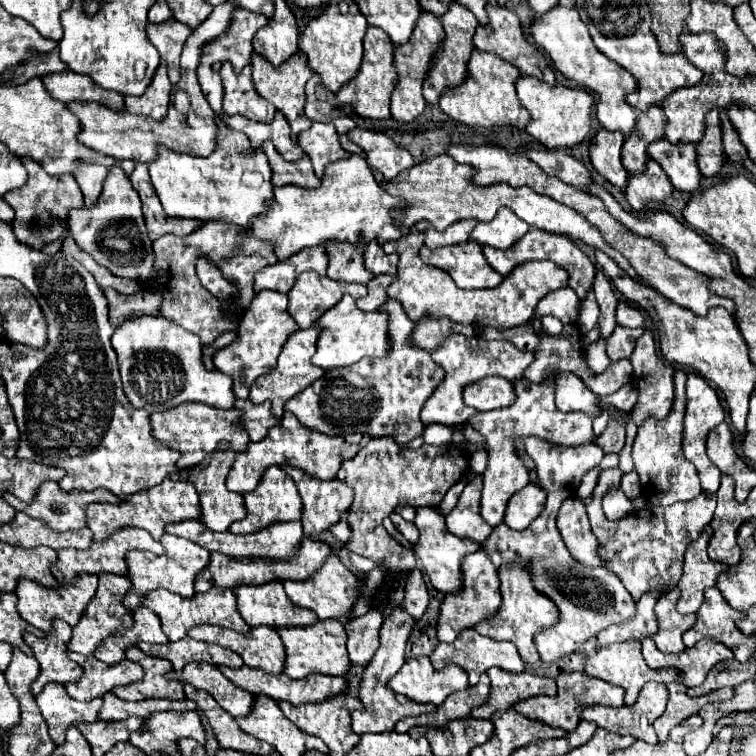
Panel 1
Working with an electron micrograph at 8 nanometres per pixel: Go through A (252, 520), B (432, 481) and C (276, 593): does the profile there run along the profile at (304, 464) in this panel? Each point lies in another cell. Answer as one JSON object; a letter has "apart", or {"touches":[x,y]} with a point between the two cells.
{"A":{"touches":[262,478]},"B":{"touches":[350,457]},"C":"apart"}

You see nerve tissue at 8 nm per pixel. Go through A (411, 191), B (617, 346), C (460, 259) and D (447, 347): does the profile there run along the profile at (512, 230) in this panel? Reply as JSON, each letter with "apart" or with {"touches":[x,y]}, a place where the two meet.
{"A":{"touches":[513,213]},"B":"apart","C":{"touches":[475,241]},"D":"apart"}

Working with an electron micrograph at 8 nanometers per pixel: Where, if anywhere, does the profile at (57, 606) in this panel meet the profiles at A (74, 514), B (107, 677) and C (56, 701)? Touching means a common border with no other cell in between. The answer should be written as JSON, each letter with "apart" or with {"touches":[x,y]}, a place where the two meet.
{"A":"apart","B":"apart","C":"apart"}

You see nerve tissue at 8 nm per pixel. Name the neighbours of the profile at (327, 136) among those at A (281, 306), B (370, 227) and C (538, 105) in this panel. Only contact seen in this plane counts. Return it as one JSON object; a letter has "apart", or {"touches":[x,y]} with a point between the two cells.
{"A":"apart","B":{"touches":[331,162]},"C":"apart"}

